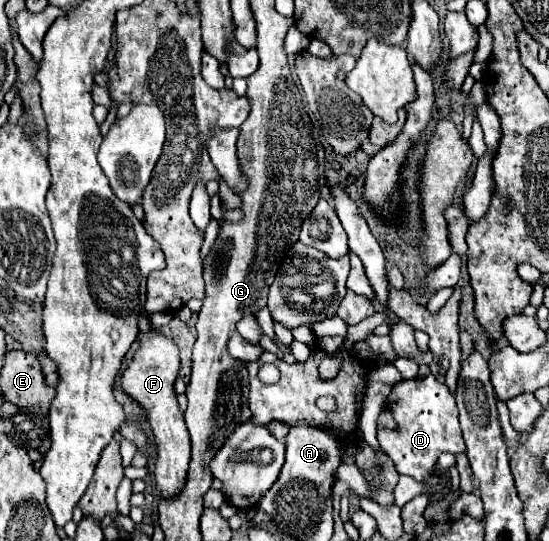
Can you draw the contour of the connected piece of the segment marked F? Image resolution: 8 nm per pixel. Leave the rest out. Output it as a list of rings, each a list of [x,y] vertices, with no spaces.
[[[142,309],[140,349],[136,351],[128,369],[122,373],[122,391],[140,403],[152,427],[152,435],[156,441],[154,481],[160,501],[174,499],[182,491],[190,463],[190,437],[186,431],[184,413],[178,409],[178,401],[174,395],[174,381],[178,377],[178,367],[180,367],[180,351],[176,343],[170,337],[156,333]]]

